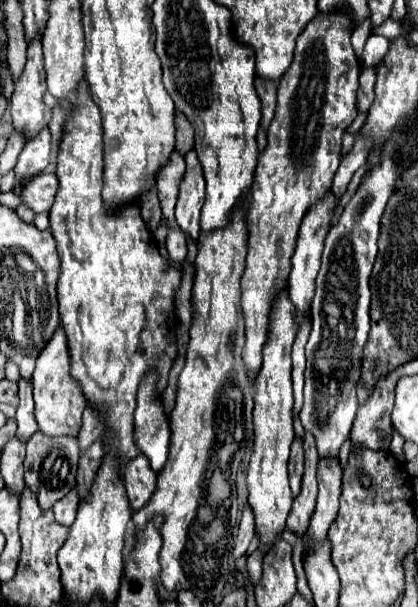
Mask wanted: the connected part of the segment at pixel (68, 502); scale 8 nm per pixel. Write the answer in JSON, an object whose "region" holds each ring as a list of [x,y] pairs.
{"region":[[[72,489],[72,493],[68,493],[66,497],[62,497],[60,501],[56,501],[56,505],[52,507],[56,521],[58,521],[60,525],[70,527],[72,521],[76,519],[78,503],[80,503],[80,501],[78,501],[78,493],[76,493],[76,489]]]}

